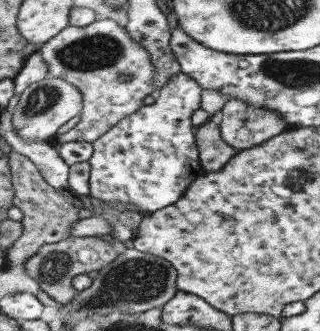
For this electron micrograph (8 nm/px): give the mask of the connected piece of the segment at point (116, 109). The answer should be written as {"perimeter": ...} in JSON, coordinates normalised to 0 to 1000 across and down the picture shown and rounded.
{"perimeter":[[[338,54],[263,82],[213,76],[116,151],[144,187],[150,221],[234,257],[256,302],[247,366],[219,393],[175,408],[172,438],[306,420],[384,353],[431,335],[447,320],[444,299],[484,269],[484,208],[466,160],[375,79]]]}

